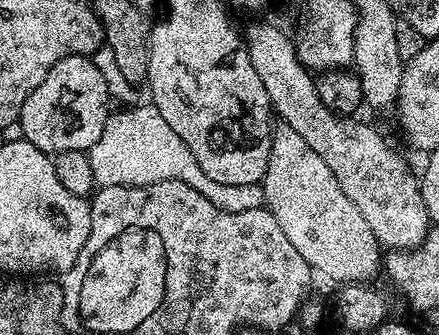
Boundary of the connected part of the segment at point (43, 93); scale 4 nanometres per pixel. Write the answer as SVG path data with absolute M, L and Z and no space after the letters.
M86 56L63 58L55 62L47 78L31 90L27 102L23 102L20 118L24 140L31 142L31 146L50 154L67 150L88 152L91 146L95 146L111 107L107 80L94 62Z

